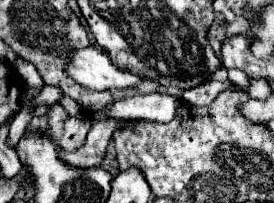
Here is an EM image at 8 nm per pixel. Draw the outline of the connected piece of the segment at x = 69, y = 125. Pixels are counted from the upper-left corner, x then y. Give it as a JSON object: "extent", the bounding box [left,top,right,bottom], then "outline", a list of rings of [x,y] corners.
{"extent":[46,104,90,150],"outline":[[[60,104],[48,106],[48,130],[46,136],[62,150],[78,150],[90,130],[90,118],[68,116]]]}

